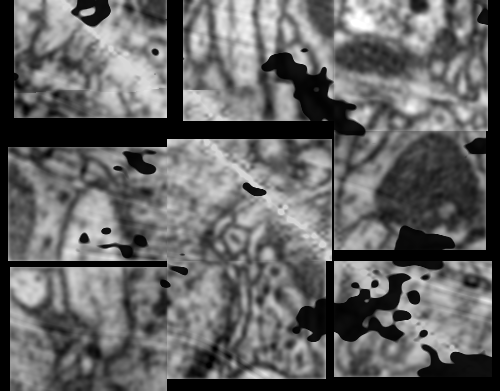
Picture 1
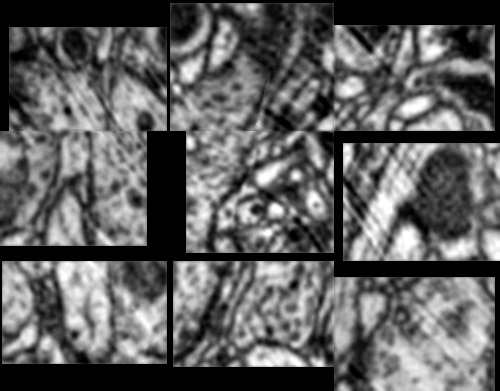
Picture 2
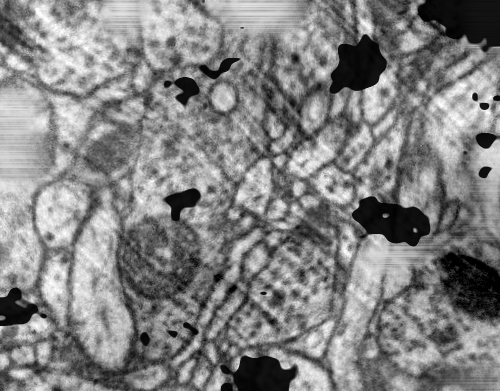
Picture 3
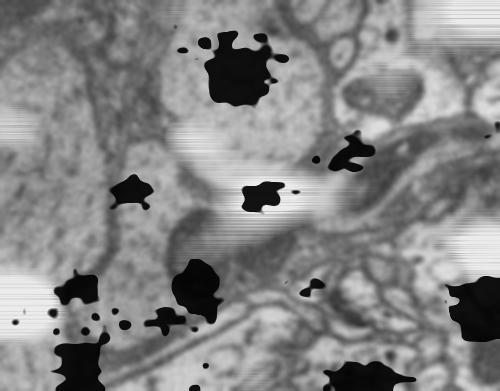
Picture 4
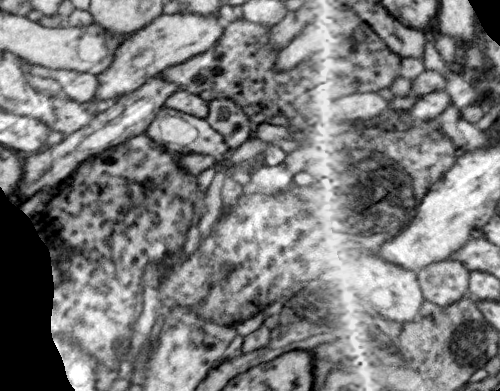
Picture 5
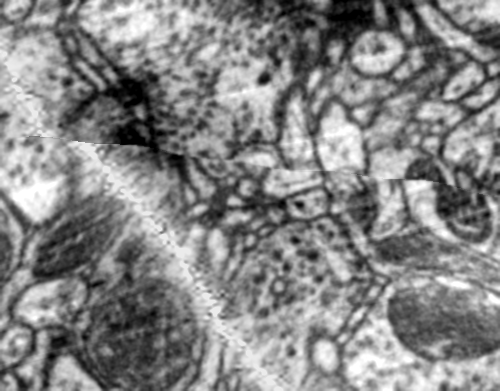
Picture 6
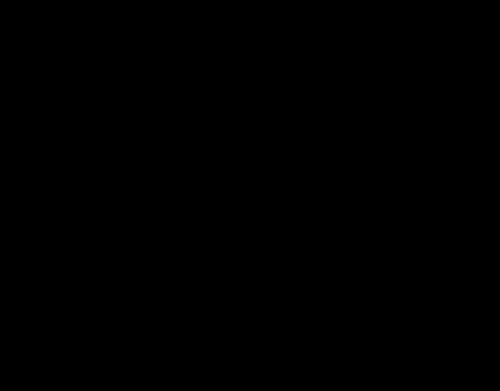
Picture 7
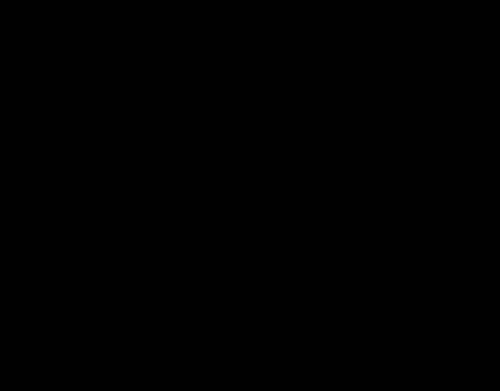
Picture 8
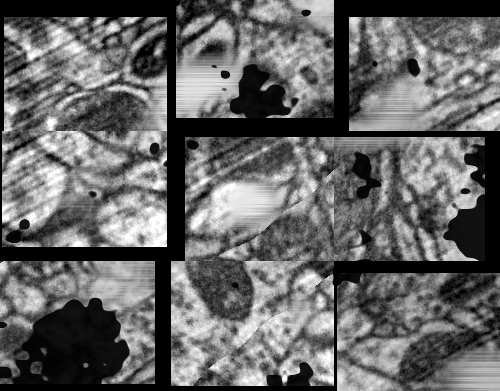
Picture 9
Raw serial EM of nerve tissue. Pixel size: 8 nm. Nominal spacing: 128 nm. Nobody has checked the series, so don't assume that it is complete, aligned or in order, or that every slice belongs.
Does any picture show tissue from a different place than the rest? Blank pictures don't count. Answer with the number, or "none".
4

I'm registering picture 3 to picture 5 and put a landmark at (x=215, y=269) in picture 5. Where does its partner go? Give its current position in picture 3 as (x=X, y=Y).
(x=221, y=90)

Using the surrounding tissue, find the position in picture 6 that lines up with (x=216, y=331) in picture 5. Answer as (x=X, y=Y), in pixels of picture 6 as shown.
(x=65, y=114)

